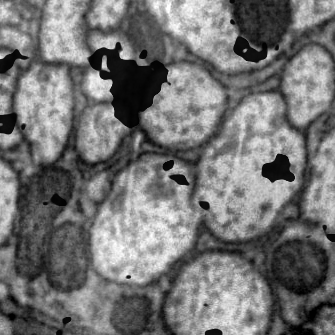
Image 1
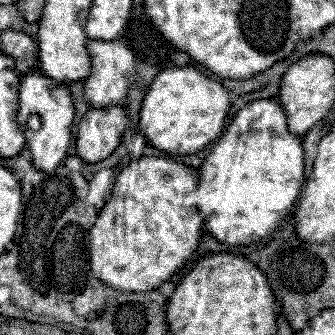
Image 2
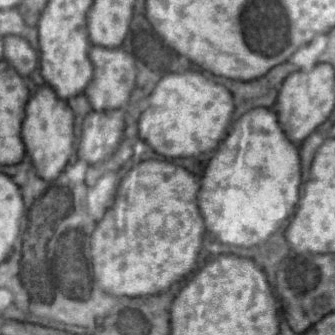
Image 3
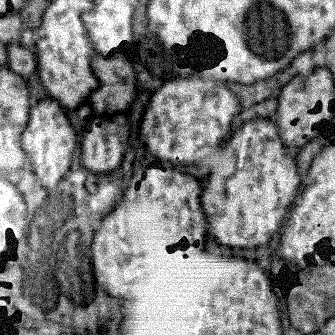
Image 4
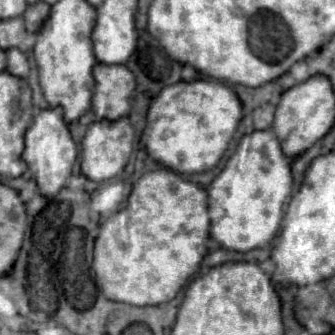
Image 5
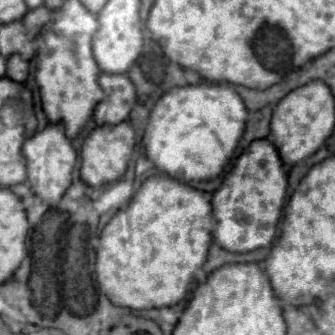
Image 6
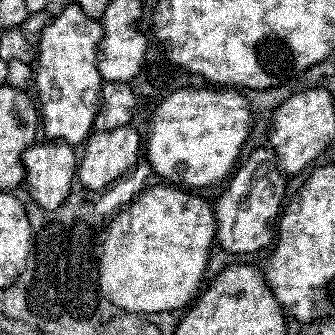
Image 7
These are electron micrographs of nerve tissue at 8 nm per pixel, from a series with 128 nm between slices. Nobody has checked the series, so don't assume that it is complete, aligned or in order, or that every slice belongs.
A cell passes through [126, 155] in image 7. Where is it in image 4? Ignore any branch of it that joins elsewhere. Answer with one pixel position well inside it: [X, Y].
[105, 141]

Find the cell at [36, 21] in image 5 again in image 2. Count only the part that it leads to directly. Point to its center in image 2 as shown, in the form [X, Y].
[31, 7]

